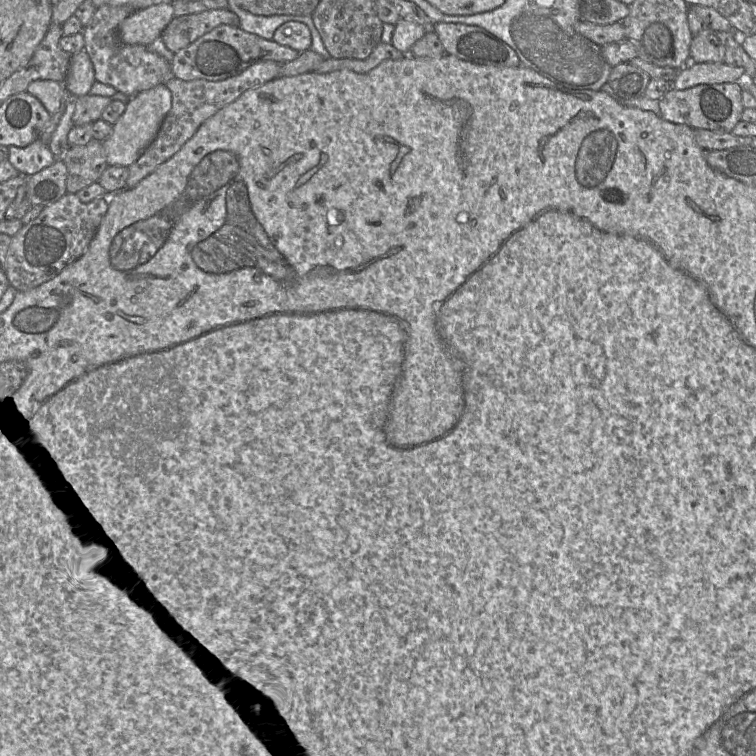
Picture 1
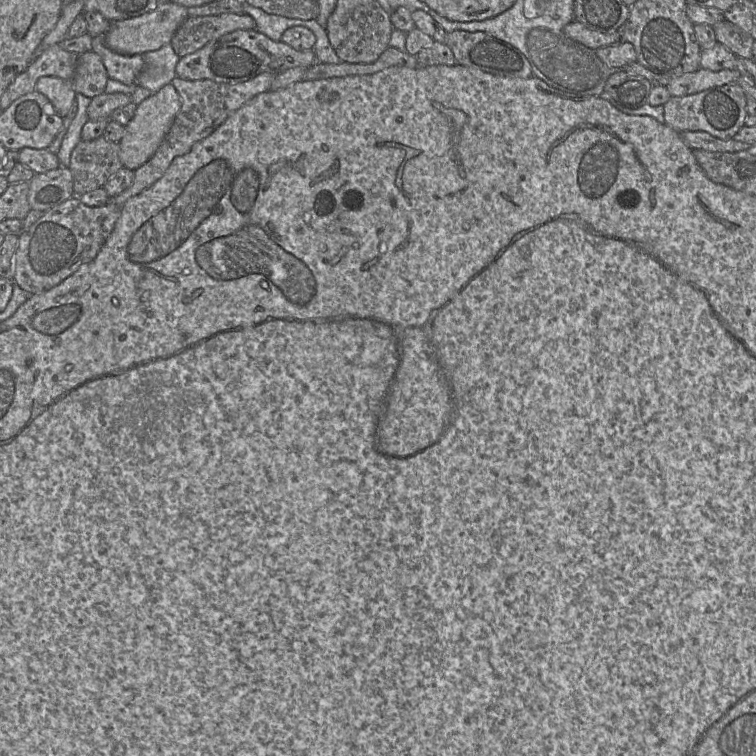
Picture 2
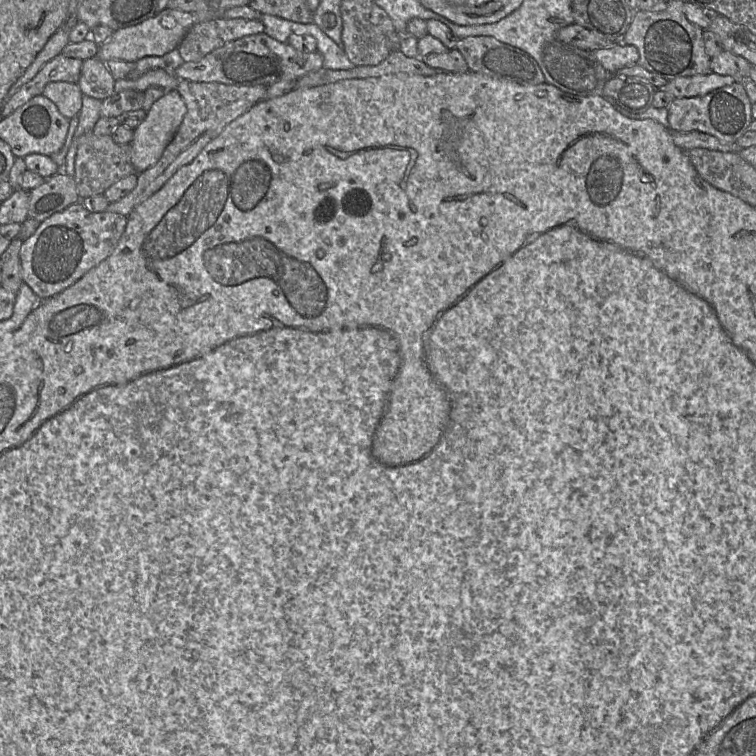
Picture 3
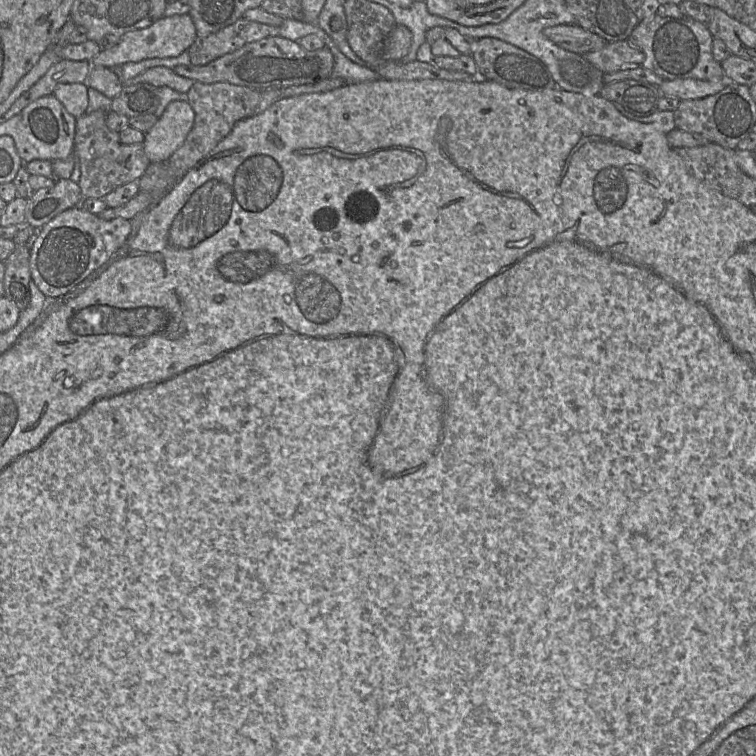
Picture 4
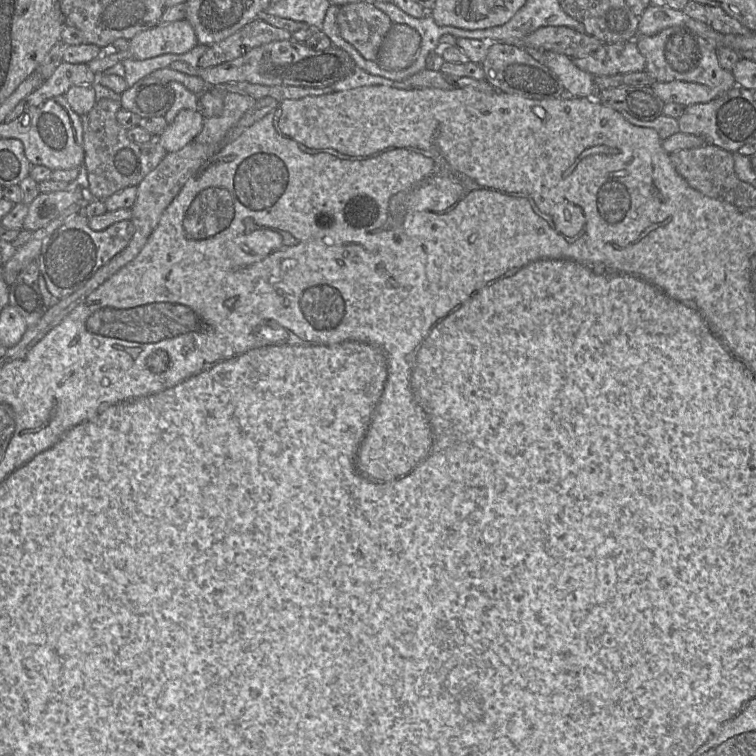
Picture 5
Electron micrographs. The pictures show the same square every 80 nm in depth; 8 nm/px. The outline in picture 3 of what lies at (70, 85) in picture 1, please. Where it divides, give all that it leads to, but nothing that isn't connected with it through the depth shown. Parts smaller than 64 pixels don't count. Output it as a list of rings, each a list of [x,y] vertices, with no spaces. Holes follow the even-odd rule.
[[[97,56],[83,60],[77,84],[84,95],[102,101],[115,94],[115,81],[106,63]]]

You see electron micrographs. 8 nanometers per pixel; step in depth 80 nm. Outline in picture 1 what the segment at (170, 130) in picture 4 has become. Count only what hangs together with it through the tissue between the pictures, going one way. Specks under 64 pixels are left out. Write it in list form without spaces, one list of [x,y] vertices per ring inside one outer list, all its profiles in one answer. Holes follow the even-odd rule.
[[[165,84],[157,85],[128,99],[124,113],[112,125],[111,135],[102,141],[108,165],[129,167],[133,164],[156,138],[171,105],[172,94]]]

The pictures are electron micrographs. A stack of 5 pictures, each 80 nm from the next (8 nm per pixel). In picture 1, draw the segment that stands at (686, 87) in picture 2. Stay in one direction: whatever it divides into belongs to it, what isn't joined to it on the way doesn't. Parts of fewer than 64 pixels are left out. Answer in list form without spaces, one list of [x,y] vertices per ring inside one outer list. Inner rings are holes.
[[[689,63],[679,70],[670,88],[685,90],[697,85],[741,83],[747,79],[741,67],[732,67],[725,63]]]

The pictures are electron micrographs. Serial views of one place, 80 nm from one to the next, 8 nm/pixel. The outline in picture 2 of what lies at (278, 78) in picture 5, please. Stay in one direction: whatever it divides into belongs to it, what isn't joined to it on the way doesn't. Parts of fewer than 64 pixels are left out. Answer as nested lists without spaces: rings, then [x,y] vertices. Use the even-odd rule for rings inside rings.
[[[235,30],[211,40],[199,50],[180,57],[176,76],[185,80],[208,79],[217,83],[237,84],[263,73],[280,74],[295,67],[309,68],[317,62],[313,50],[298,51],[281,41],[273,41],[256,30]]]

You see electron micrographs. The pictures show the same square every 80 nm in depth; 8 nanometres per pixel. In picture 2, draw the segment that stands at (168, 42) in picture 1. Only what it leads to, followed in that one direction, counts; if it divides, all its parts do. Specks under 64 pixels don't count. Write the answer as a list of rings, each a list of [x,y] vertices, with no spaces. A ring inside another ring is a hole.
[[[223,13],[213,16],[188,17],[171,39],[179,57],[194,53],[211,40],[235,30],[255,30],[254,19],[247,14]]]

